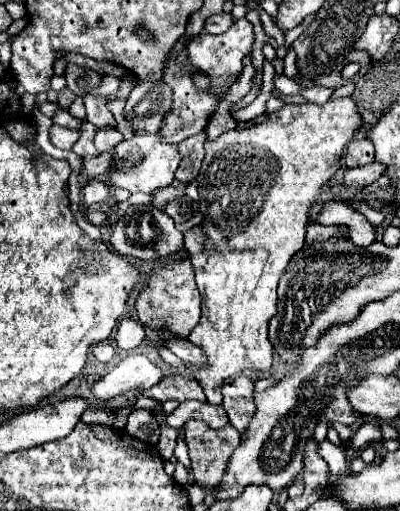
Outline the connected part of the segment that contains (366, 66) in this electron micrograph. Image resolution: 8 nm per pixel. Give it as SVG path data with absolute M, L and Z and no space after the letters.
M352 50L348 56L346 56L346 60L344 60L344 64L346 62L358 62L360 64L360 74L366 74L368 70L370 70L370 56L364 52L364 50Z

